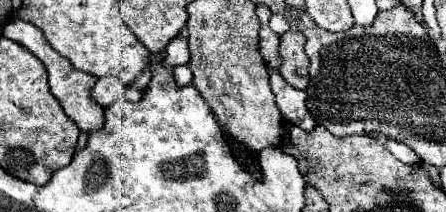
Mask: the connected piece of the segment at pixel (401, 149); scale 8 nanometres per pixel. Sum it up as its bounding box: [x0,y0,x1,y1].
[386,140,420,164]

